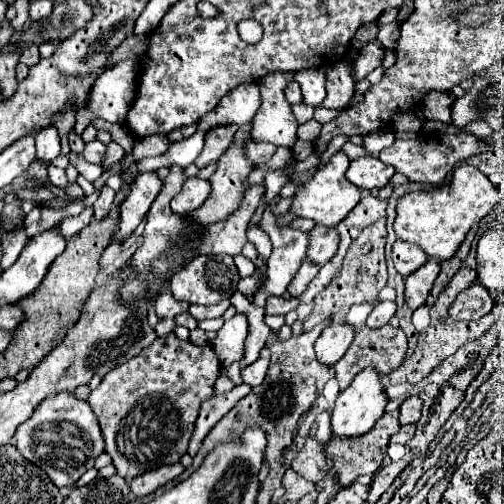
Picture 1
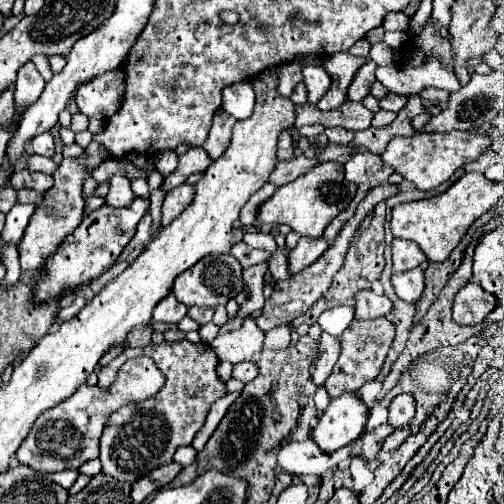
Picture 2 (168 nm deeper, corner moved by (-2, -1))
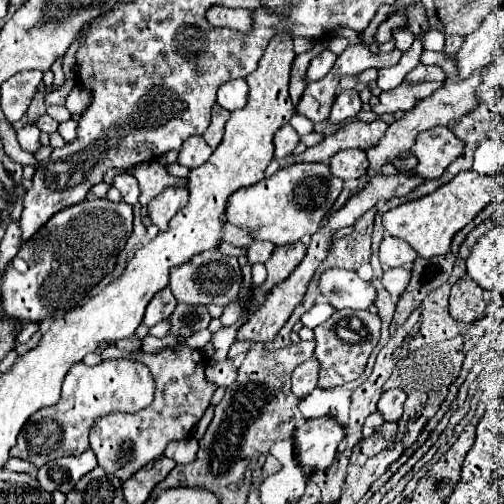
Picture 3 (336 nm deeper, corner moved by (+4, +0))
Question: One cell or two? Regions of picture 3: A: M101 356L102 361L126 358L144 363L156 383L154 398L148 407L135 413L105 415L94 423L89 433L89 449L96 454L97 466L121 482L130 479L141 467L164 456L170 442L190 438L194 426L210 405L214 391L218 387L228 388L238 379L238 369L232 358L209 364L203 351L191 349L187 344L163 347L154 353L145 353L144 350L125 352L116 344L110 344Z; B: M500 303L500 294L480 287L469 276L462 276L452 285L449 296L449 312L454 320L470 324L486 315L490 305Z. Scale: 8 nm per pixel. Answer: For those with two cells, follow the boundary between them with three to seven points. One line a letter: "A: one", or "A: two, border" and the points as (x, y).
A: two, border (208, 363), (205, 366), (205, 375), (218, 386)
B: one

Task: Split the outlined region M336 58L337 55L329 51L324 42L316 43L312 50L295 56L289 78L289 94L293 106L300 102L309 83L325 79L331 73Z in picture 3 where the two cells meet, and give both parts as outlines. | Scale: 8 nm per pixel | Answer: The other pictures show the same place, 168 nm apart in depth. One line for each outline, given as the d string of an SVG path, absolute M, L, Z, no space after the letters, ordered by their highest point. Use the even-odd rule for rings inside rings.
M324 42L316 43L312 50L303 53L303 55L295 56L289 78L289 94L293 106L297 106L301 95L304 93L304 89L309 85L307 83L307 67L310 64L310 60L318 55L325 47Z
M325 47L318 55L310 60L307 67L307 83L318 82L320 79L325 79L326 75L331 73L337 55Z

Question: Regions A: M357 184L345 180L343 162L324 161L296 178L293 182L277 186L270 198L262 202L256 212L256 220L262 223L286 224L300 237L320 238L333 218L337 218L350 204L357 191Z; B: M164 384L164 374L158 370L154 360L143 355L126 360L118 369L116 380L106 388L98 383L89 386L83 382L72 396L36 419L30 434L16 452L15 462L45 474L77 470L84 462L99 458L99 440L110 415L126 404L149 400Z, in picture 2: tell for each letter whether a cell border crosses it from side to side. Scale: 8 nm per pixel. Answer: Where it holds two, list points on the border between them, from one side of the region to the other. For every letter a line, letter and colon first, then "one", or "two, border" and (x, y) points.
A: one
B: one

